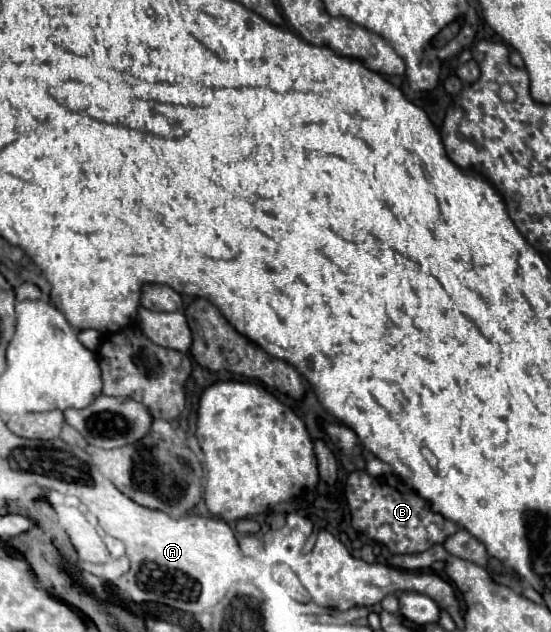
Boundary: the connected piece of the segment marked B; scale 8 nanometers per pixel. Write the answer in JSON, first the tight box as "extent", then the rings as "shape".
{"extent":[346,470,458,554],"shape":[[[354,470],[346,482],[346,502],[352,516],[352,528],[384,544],[392,554],[418,554],[434,544],[442,544],[458,526],[430,510],[430,502],[404,486],[388,488],[386,478],[374,478],[364,470]]]}

